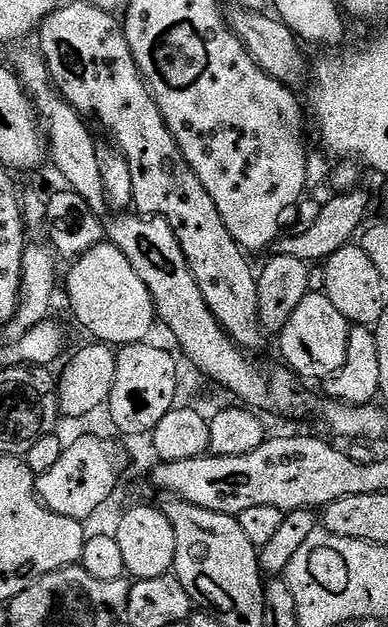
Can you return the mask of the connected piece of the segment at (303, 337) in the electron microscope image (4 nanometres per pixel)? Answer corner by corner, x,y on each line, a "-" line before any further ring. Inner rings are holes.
326,293
306,294
304,300
300,300
296,312
292,312
286,327
280,332
283,358
281,361
302,380
333,378
336,372
340,372
340,368
344,368
344,356
348,356
351,325
340,312
340,308
332,304

